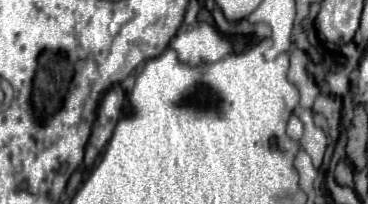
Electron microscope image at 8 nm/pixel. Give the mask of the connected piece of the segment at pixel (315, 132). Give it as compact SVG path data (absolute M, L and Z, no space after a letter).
M302 110L302 124L304 124L302 148L308 154L312 154L312 164L322 164L322 156L326 150L326 132L314 124L312 110Z

